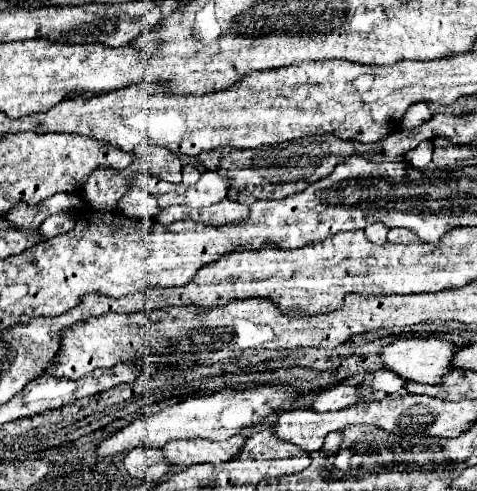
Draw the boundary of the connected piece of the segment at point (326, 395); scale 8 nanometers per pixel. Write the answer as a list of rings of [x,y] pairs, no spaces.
[[[338,384],[334,388],[328,388],[328,390],[322,390],[322,392],[314,394],[310,408],[314,412],[336,412],[336,410],[348,408],[356,402],[358,402],[356,400],[356,388]]]

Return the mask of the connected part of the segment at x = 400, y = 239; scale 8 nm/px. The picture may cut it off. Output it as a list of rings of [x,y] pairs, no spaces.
[[[394,228],[388,232],[388,242],[396,242],[396,244],[416,244],[422,242],[412,230],[408,228]]]

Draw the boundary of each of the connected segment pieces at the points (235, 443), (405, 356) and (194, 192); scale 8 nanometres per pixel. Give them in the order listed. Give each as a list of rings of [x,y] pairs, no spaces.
[[[232,436],[222,442],[214,440],[172,440],[164,446],[168,460],[180,472],[192,464],[222,464],[236,456],[240,456],[240,448],[244,446],[246,436]]]
[[[406,338],[406,340],[396,340],[380,350],[380,358],[388,370],[398,374],[404,380],[414,380],[422,384],[438,384],[444,374],[452,370],[450,358],[454,354],[452,342],[438,340],[438,338]]]
[[[202,172],[200,180],[194,186],[184,186],[179,184],[175,193],[183,194],[190,191],[190,208],[204,208],[220,202],[228,194],[228,178],[220,176],[218,172]]]

